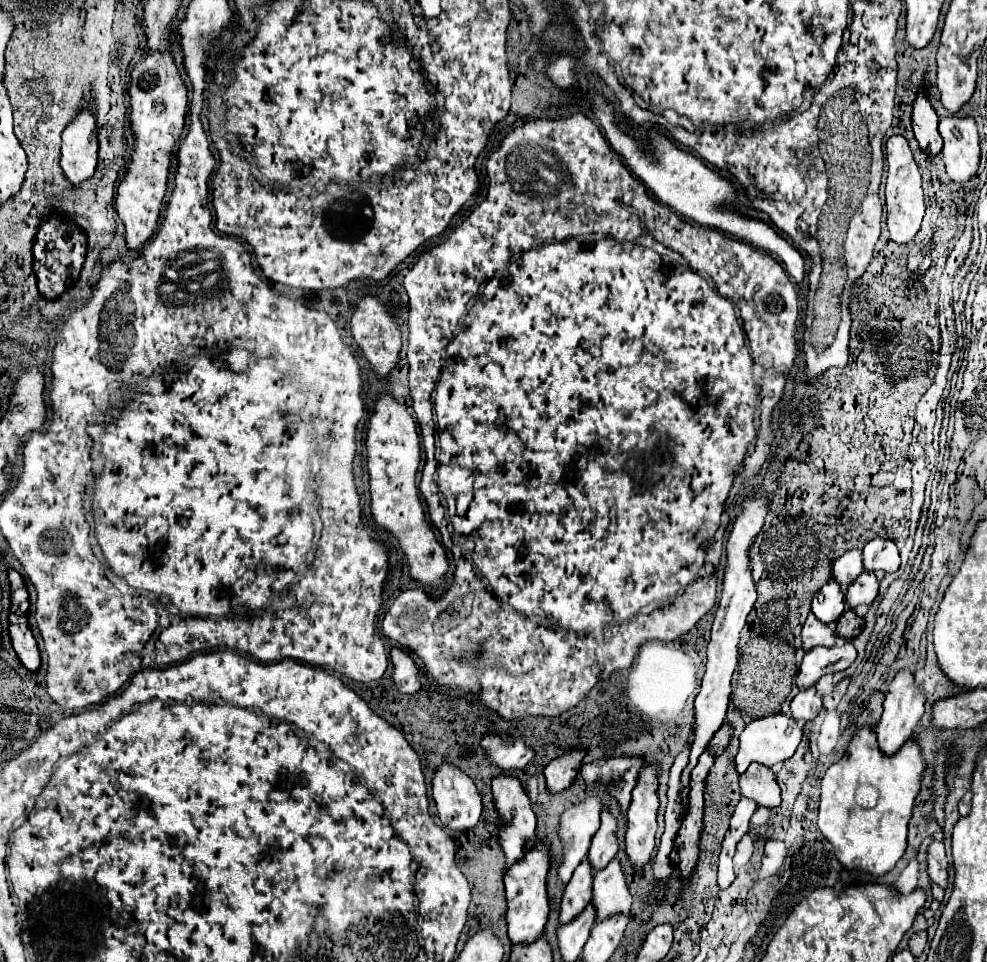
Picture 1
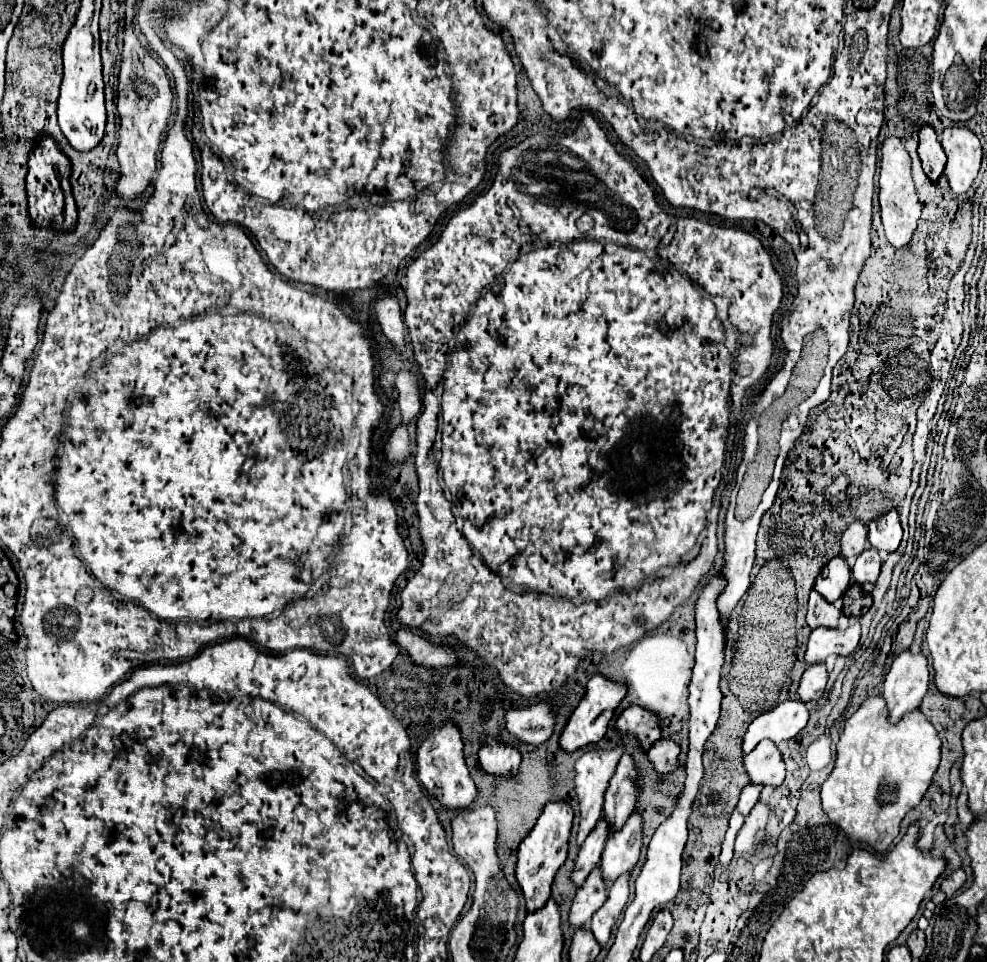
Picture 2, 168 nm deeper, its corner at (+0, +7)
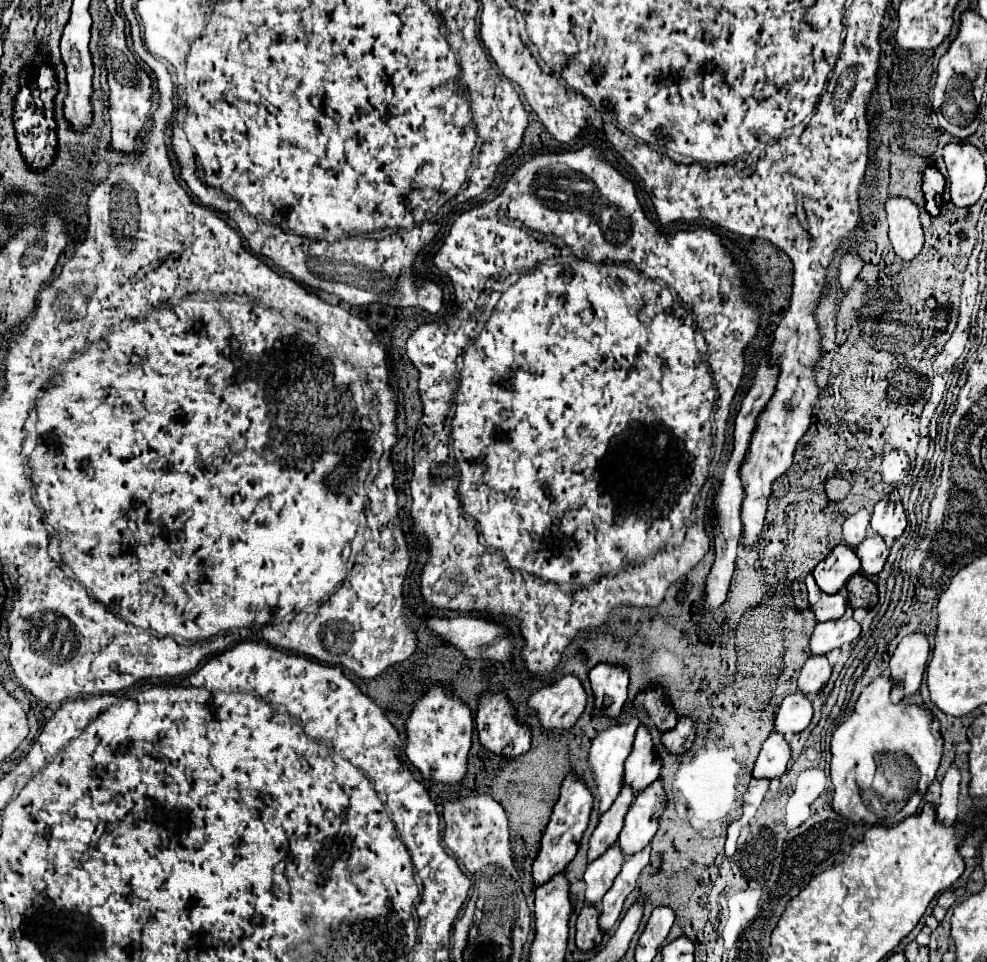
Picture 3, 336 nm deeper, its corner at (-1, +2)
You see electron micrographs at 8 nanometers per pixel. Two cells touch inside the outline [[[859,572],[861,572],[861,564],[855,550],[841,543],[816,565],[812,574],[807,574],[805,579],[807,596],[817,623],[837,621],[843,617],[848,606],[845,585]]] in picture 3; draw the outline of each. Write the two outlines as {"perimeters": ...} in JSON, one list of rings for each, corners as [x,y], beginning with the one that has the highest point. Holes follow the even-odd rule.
{"perimeters":[[[[841,543],[816,565],[812,575],[822,592],[836,594],[859,572],[861,564],[855,550]]],[[[807,574],[805,585],[807,596],[809,596],[809,605],[817,623],[837,621],[843,617],[848,606],[845,589],[836,594],[824,593],[816,584],[812,574]]]]}

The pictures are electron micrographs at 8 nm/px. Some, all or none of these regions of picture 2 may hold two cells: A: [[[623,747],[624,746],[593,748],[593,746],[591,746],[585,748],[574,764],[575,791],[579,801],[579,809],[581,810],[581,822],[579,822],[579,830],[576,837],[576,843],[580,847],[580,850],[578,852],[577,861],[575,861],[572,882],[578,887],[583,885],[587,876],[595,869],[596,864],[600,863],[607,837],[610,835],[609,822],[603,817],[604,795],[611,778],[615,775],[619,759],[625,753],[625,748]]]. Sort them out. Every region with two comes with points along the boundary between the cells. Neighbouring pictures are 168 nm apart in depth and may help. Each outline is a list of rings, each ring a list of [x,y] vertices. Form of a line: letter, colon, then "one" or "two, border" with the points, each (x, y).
A: two, border (602, 817), (596, 822), (584, 841), (578, 845)

